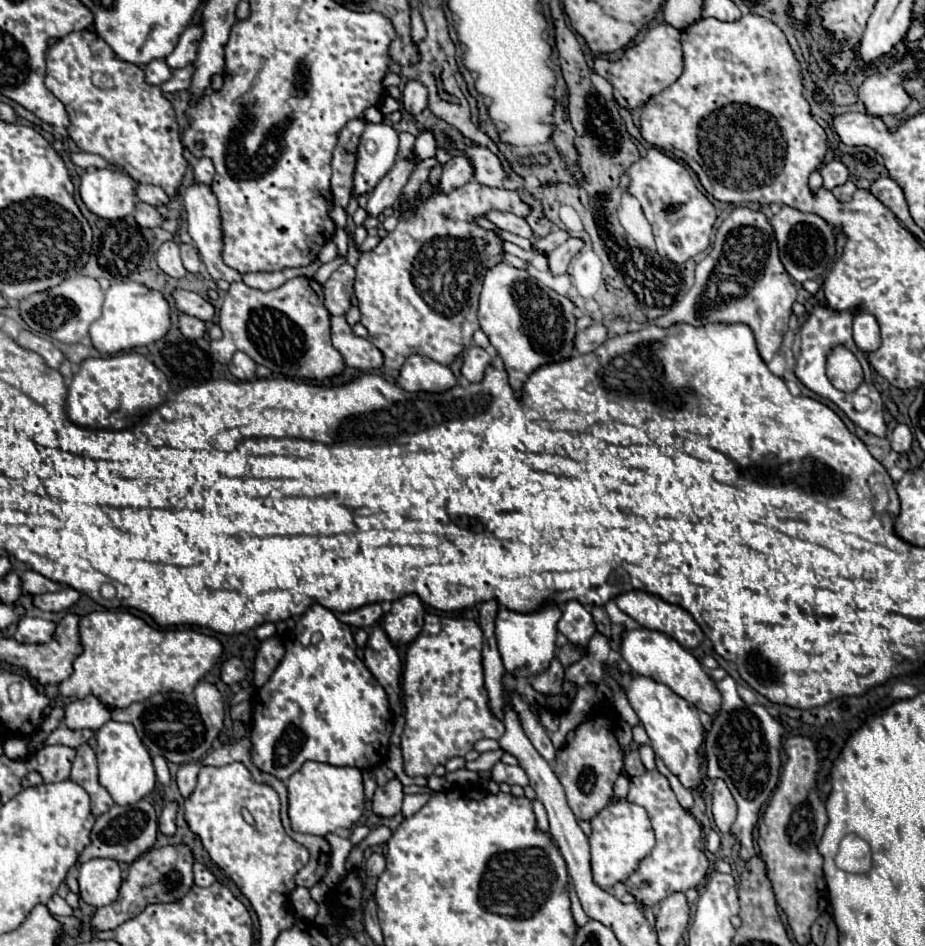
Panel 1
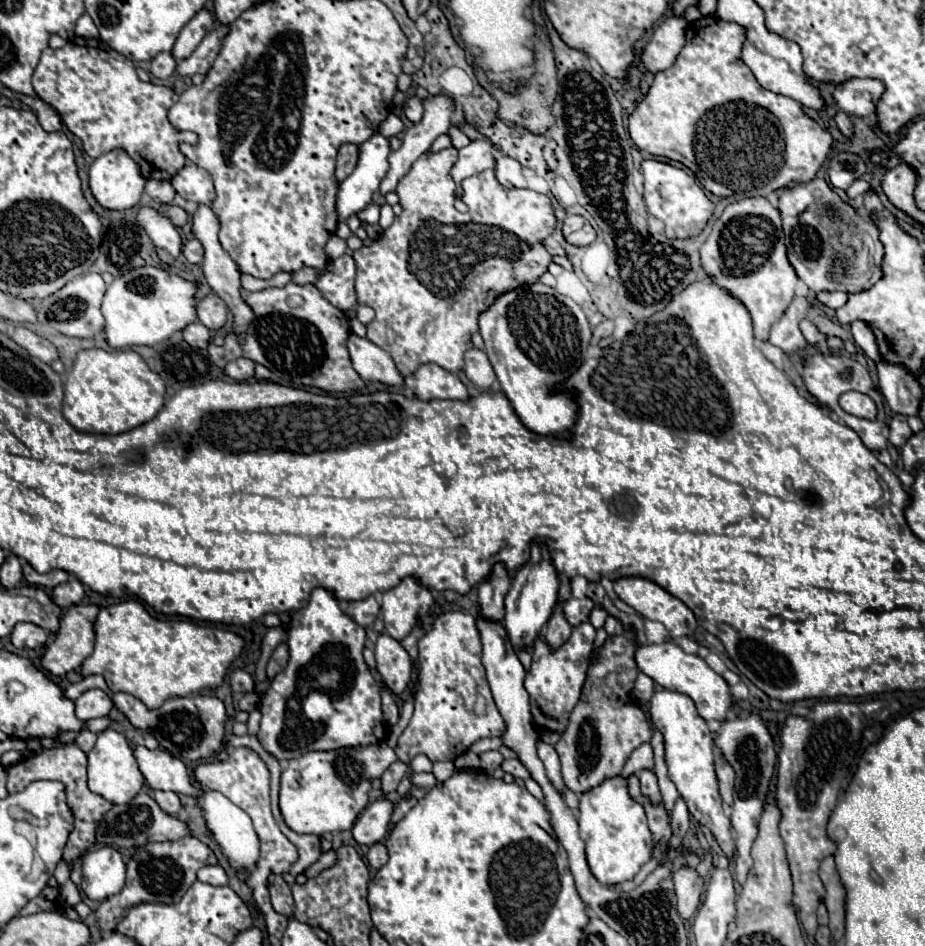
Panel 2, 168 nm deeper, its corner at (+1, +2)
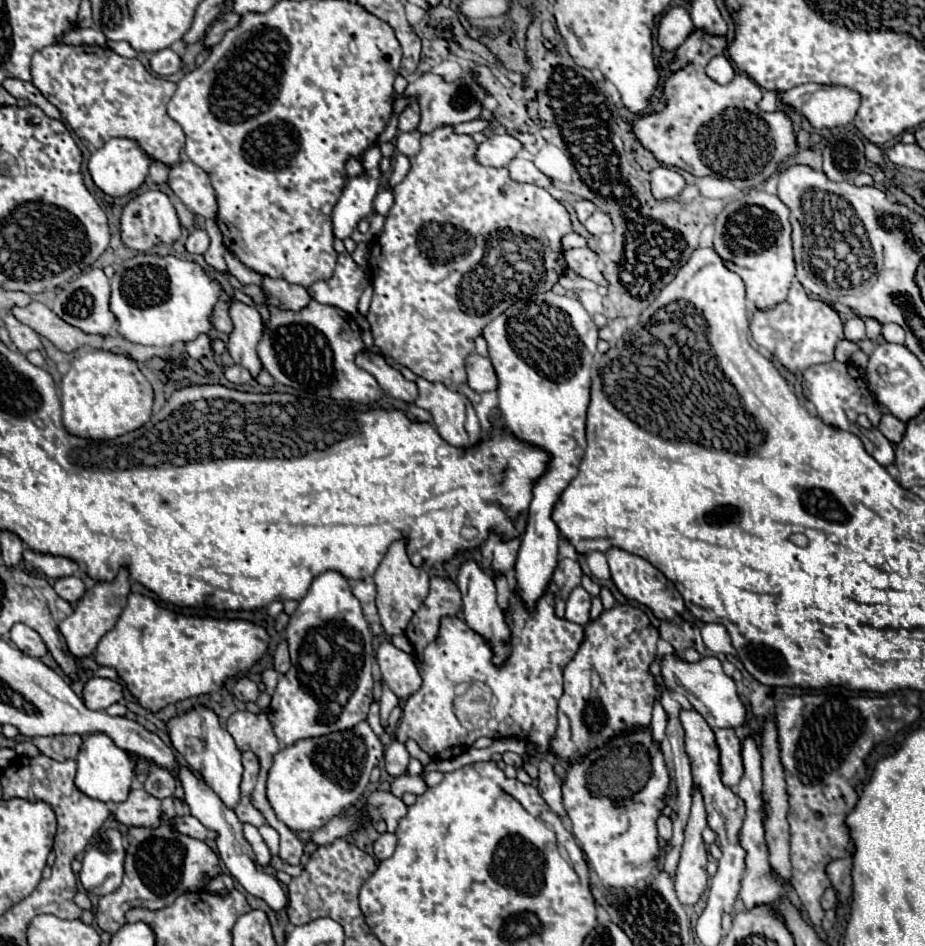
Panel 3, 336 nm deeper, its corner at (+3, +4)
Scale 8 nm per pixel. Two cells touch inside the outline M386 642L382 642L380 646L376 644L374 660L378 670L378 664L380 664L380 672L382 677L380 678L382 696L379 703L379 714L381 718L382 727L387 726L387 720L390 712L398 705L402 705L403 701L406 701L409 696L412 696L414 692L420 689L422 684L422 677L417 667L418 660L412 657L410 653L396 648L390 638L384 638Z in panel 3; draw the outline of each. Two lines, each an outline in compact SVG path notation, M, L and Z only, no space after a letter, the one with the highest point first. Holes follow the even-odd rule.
M384 638L380 646L376 644L374 660L384 681L401 702L406 701L409 696L420 689L422 677L417 667L418 660L410 653L396 648L390 638Z
M380 680L381 688L382 688L382 696L379 703L379 714L381 718L382 727L387 726L387 720L390 712L396 708L398 705L402 705L401 700L394 694L394 691L390 689L390 687L384 683L384 681Z

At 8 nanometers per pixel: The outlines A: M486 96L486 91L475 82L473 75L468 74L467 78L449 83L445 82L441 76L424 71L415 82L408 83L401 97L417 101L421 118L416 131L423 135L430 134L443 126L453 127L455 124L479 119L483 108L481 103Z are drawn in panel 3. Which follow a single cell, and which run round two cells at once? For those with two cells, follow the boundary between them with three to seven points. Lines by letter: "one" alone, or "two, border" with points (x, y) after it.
A: one

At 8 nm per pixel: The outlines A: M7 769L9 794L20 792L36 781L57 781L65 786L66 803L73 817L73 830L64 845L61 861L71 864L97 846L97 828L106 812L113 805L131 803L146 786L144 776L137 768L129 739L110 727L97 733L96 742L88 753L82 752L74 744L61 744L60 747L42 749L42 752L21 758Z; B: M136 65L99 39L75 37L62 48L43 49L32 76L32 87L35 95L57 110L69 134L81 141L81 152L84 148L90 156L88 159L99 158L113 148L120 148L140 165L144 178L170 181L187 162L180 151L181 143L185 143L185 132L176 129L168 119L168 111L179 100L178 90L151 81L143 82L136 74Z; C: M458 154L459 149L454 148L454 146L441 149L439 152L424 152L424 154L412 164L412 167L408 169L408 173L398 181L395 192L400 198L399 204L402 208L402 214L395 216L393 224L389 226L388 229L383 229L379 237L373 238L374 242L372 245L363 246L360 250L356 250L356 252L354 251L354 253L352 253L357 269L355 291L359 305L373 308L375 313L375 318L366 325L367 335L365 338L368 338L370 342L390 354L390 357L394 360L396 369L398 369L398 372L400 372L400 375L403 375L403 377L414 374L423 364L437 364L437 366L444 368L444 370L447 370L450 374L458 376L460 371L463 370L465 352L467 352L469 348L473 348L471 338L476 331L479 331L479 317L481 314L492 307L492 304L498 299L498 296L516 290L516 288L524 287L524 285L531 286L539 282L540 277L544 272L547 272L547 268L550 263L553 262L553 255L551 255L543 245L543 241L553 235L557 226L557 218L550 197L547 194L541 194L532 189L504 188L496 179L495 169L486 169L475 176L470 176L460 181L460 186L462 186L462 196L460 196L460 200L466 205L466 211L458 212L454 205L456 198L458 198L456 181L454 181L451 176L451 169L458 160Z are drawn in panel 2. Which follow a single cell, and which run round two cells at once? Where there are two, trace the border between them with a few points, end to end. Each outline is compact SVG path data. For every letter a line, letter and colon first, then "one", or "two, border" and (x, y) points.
A: two, border (87, 753), (87, 787), (113, 804)
B: one
C: one

